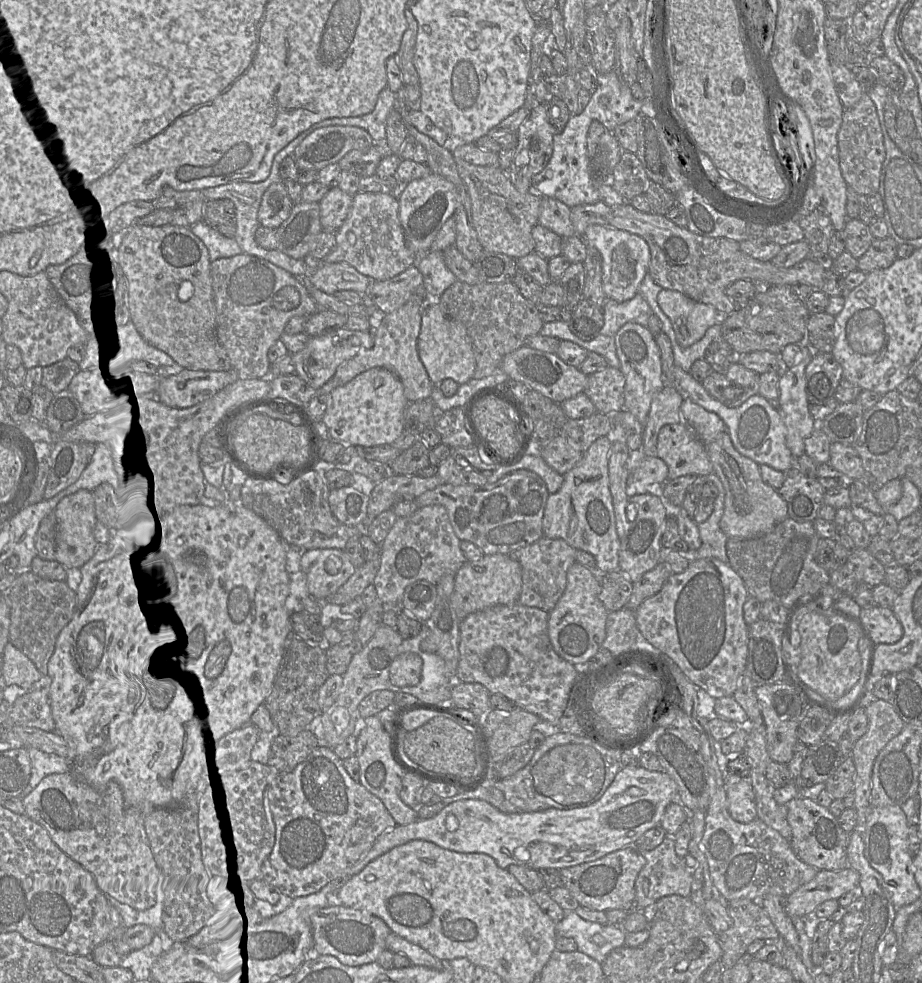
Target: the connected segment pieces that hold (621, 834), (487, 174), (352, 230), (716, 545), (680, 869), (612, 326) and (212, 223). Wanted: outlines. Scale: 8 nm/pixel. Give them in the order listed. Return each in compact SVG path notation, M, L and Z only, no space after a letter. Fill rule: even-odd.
M622 767L601 798L595 803L569 810L549 808L543 811L506 814L484 800L465 799L454 801L429 819L417 819L407 825L396 825L384 831L374 842L368 853L350 870L349 877L396 846L412 840L425 840L460 853L484 853L491 856L497 865L507 869L510 865L520 865L541 870L555 868L561 870L582 863L591 862L634 843L649 829L660 826L666 807L670 803L682 804L678 797L677 785L666 772L649 771L643 767Z
M461 158L454 160L470 197L473 225L483 249L516 260L535 252L532 229L538 224L542 197L519 192L499 166L477 166Z
M358 192L350 211L336 231L336 246L321 262L345 262L376 281L391 279L413 266L417 256L406 245L399 220L399 204L390 192Z
M713 472L707 476L698 477L694 484L712 483L718 490L714 500L714 509L709 518L698 525L701 546L696 552L690 554L690 562L694 559L716 558L724 563L729 563L726 543L728 537L720 528L720 520L724 513L725 491L718 476Z
M665 837L661 844L656 848L649 851L640 851L646 859L646 864L636 878L636 896L633 902L633 908L630 911L649 912L657 900L664 896L680 895L682 897L690 897L693 882L693 870L688 868L685 860L676 854L674 847L675 841ZM644 879L649 879L650 881L649 893L646 895L642 888Z
M640 293L624 302L606 299L603 305L604 325L600 333L615 336L617 331L628 322L647 326L648 317L654 314Z
M228 199L204 200L202 222L227 238L234 238L236 215L234 204Z

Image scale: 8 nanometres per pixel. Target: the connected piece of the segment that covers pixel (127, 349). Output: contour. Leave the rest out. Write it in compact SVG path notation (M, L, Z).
M133 322L120 327L113 336L115 354L122 359L180 367L167 353L147 342Z

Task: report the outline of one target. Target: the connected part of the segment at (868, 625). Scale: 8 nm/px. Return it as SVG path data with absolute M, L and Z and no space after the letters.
M878 605L862 608L859 621L875 645L896 643L904 633L902 624L891 608Z

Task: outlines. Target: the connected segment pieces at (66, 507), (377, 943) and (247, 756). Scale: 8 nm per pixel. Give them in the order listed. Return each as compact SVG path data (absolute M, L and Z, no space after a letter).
M81 489L64 497L55 507L56 516L56 561L66 569L81 568L95 554L99 545L94 529L97 523L93 492Z
M343 905L328 906L317 909L311 915L311 928L313 947L321 955L332 955L340 960L341 963L348 966L360 966L363 964L377 961L380 953L386 950L385 941L387 936L391 933L391 929L380 918L363 913Z
M249 723L225 736L211 754L211 776L231 775L252 761L251 751L259 733L259 729Z

